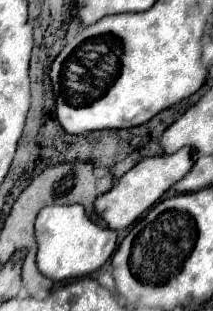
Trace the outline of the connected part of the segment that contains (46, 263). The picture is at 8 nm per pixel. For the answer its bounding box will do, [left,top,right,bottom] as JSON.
[36,205,118,281]

